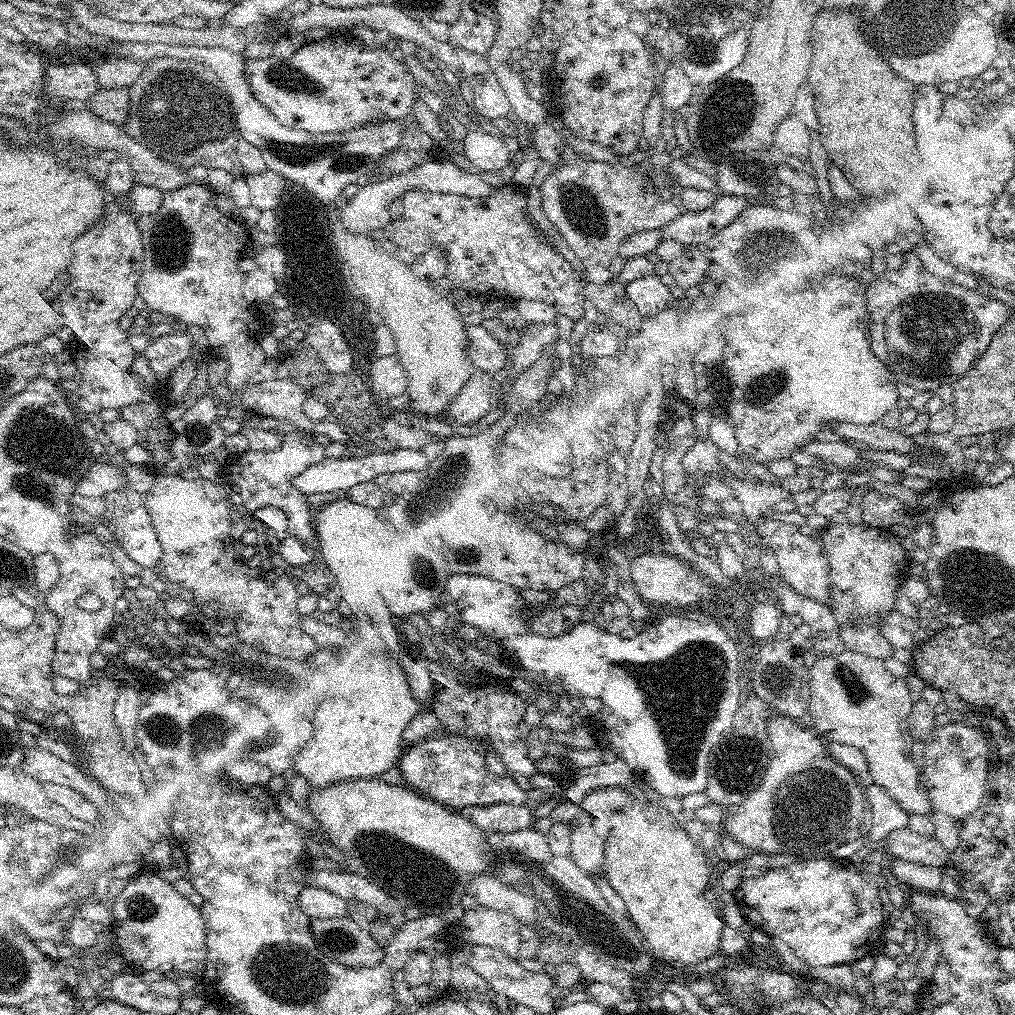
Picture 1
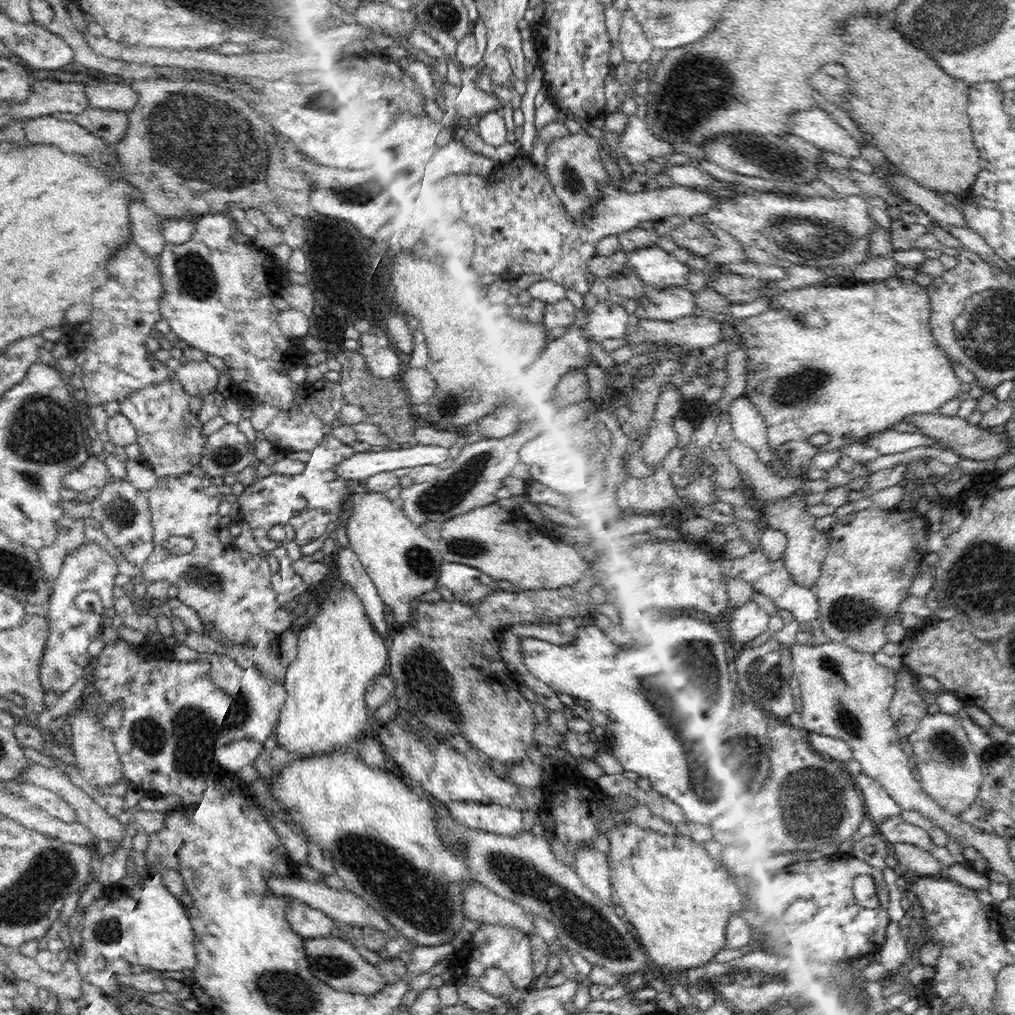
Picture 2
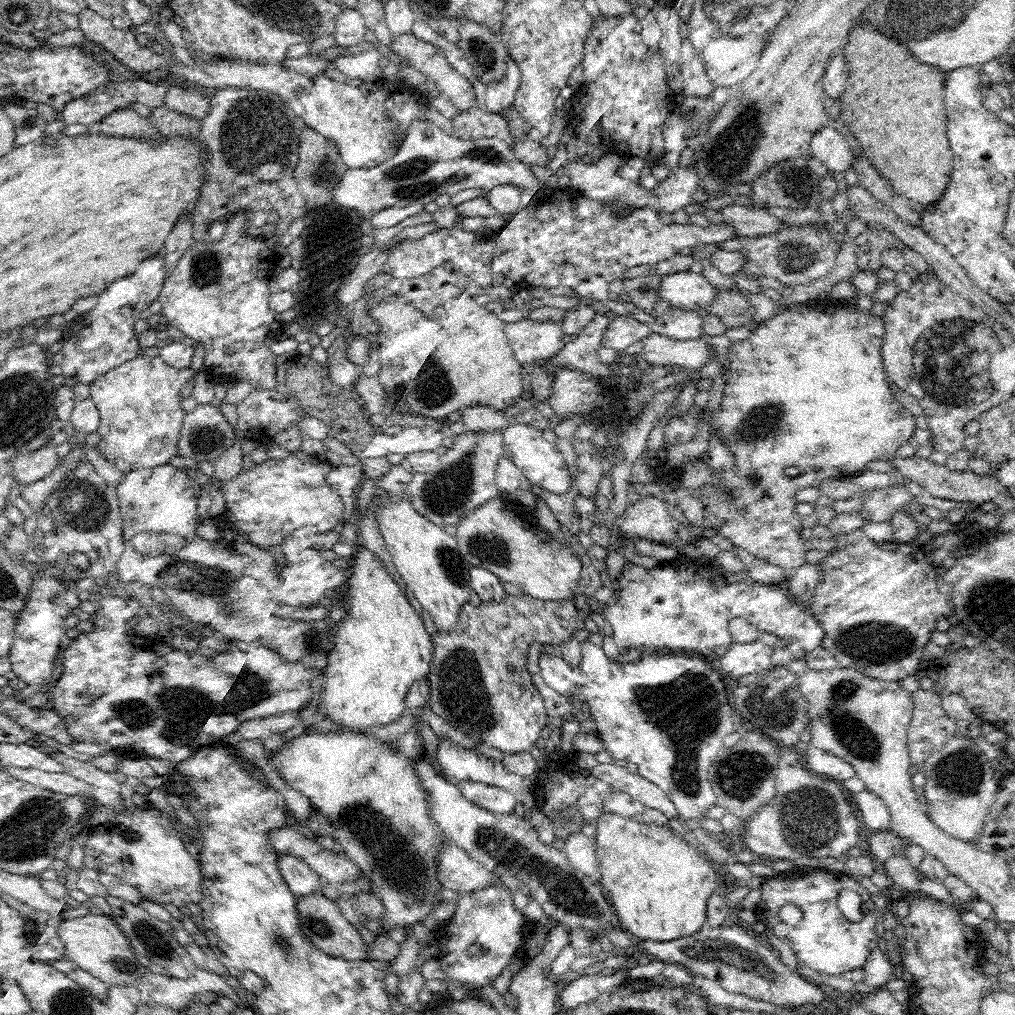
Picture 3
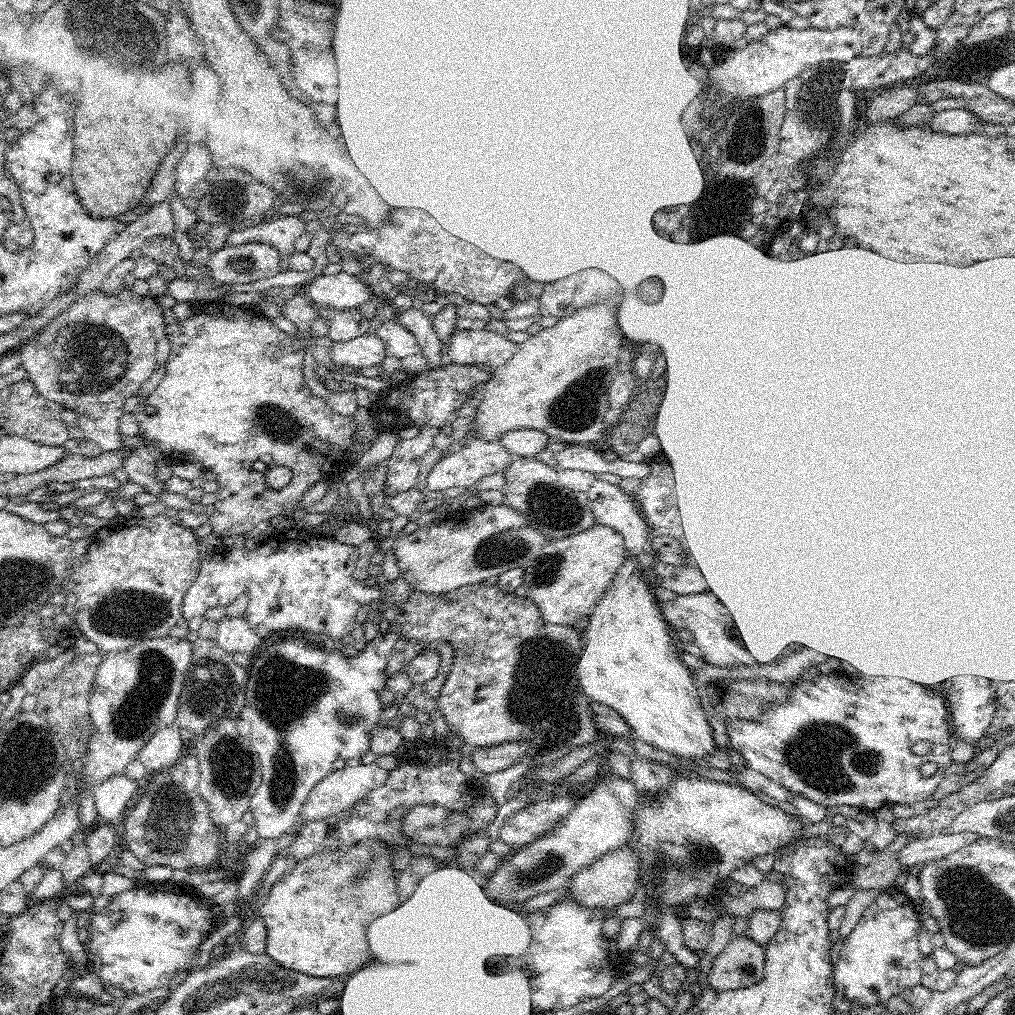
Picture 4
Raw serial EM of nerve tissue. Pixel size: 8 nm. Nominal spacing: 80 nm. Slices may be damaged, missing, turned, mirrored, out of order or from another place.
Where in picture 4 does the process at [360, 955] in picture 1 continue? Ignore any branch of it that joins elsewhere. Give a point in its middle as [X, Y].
[743, 962]

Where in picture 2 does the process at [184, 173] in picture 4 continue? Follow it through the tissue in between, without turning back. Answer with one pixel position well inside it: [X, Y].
[817, 129]

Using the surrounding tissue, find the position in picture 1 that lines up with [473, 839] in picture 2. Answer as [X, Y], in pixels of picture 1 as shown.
[475, 831]

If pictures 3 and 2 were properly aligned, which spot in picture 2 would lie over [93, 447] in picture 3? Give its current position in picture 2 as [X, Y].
[128, 460]

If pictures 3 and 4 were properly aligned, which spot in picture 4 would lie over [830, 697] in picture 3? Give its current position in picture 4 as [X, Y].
[161, 668]

